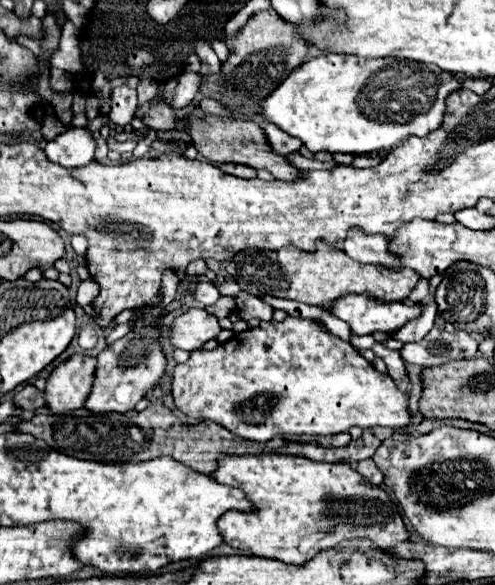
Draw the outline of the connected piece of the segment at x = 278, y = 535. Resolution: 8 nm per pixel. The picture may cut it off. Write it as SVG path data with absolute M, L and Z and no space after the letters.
M223 455L219 467L213 475L219 483L241 489L249 503L253 505L251 511L227 511L219 521L217 527L221 531L223 541L239 549L247 555L259 555L267 559L279 559L283 563L305 563L299 559L311 559L319 551L337 547L345 539L367 537L381 549L393 549L397 543L409 539L409 533L403 525L399 511L395 509L391 497L383 487L371 487L365 479L347 463L327 463L327 461L311 461L301 455Z

